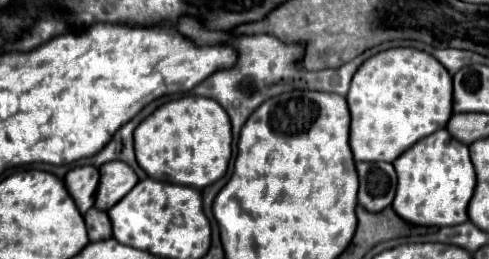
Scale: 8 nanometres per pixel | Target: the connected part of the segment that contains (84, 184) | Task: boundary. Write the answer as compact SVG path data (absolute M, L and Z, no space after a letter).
M90 164L76 166L64 176L66 190L70 192L70 196L74 198L76 206L82 214L86 214L86 210L90 210L94 204L94 190L98 186L98 178L100 178L98 168L90 166Z

